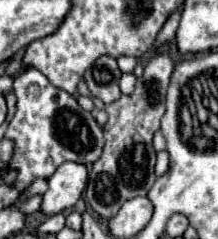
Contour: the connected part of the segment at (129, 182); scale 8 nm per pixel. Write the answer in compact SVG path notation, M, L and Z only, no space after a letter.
M159 49L143 69L143 75L137 79L135 91L131 95L121 95L115 103L105 107L109 119L103 127L105 147L103 155L89 167L89 183L85 191L87 203L101 217L111 219L117 215L119 207L129 199L137 197L143 191L149 191L155 183L155 155L153 135L159 129L161 117L165 115L165 99L171 73L175 69L169 49Z

